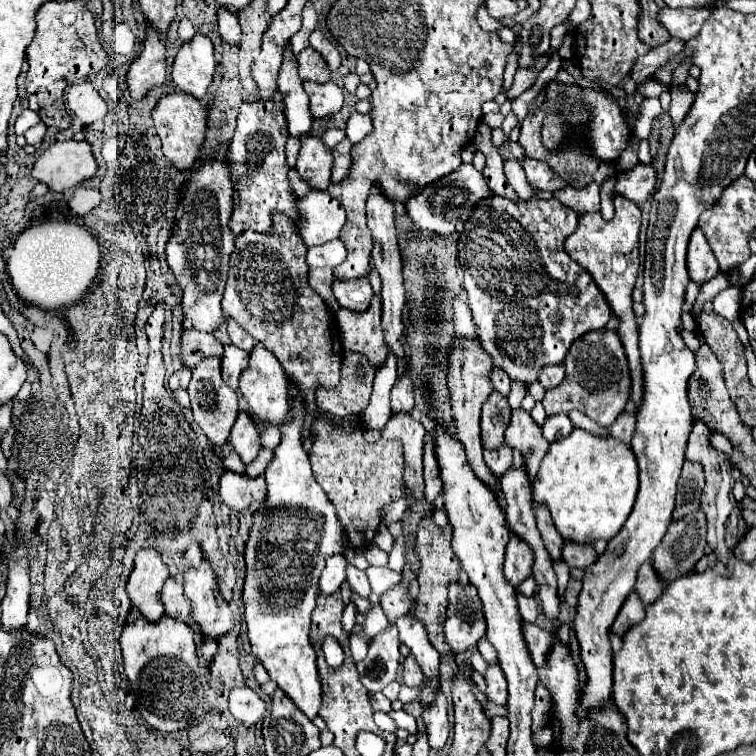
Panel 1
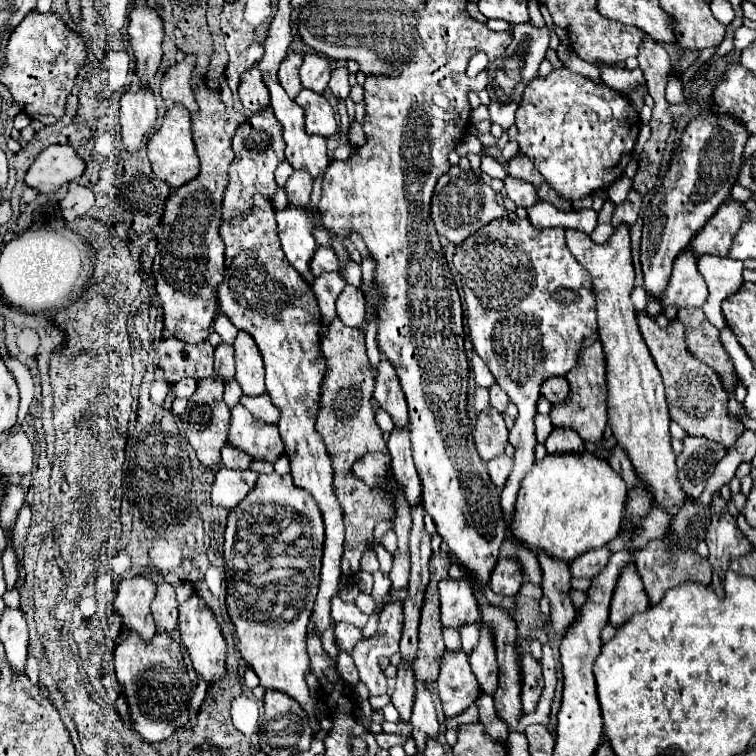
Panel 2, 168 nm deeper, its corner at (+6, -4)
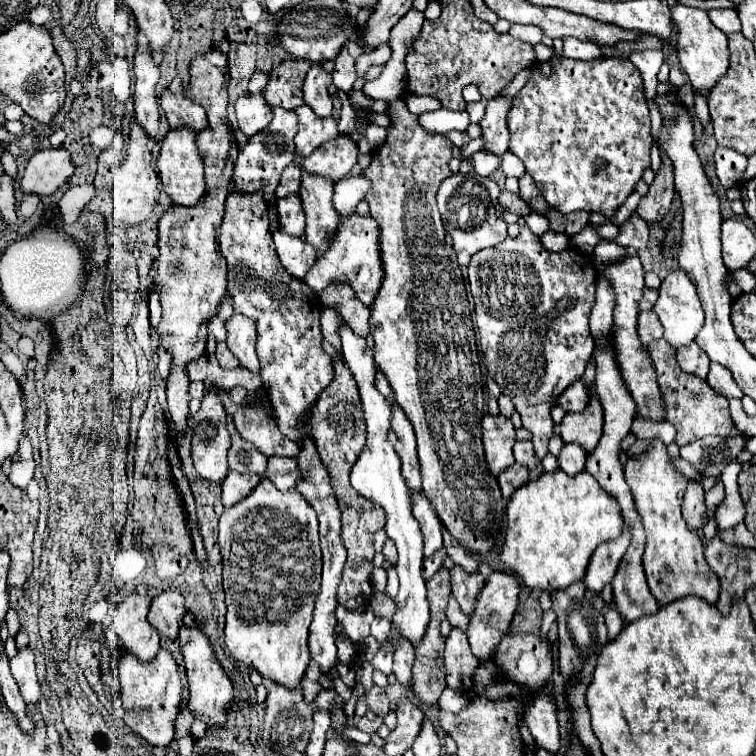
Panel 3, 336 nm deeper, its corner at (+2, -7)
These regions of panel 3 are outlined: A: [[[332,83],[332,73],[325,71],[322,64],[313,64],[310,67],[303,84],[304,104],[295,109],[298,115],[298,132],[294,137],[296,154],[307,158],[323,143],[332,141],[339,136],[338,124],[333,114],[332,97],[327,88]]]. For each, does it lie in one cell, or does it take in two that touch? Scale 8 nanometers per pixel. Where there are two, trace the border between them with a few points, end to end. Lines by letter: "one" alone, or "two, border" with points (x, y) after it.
A: two, border (304, 104), (319, 116), (331, 116)

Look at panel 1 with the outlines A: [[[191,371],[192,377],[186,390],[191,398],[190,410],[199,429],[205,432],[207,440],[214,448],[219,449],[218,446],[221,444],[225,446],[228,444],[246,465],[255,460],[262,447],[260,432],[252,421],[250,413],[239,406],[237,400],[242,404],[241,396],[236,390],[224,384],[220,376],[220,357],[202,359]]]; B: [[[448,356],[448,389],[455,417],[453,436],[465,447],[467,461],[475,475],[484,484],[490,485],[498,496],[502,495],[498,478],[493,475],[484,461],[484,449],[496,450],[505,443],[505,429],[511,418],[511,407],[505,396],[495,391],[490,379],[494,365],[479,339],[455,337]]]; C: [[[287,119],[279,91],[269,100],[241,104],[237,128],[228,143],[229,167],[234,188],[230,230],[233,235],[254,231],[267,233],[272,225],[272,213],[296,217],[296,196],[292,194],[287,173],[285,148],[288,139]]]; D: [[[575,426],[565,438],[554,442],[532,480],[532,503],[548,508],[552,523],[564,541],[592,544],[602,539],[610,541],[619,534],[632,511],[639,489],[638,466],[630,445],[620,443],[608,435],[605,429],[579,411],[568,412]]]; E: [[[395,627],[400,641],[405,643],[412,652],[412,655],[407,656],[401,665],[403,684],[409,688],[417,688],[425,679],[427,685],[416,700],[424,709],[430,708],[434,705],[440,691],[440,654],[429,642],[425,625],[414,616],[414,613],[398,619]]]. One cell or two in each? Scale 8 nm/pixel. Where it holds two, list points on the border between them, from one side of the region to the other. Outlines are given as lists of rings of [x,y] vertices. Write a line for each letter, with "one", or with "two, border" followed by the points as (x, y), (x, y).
A: two, border (242, 409), (236, 415), (234, 424), (230, 429), (228, 443)
B: two, border (494, 390), (482, 404), (479, 416), (480, 441), (484, 448)
C: one
D: two, border (575, 427), (580, 427), (598, 436), (607, 435)
E: two, border (412, 654), (419, 666), (424, 678)

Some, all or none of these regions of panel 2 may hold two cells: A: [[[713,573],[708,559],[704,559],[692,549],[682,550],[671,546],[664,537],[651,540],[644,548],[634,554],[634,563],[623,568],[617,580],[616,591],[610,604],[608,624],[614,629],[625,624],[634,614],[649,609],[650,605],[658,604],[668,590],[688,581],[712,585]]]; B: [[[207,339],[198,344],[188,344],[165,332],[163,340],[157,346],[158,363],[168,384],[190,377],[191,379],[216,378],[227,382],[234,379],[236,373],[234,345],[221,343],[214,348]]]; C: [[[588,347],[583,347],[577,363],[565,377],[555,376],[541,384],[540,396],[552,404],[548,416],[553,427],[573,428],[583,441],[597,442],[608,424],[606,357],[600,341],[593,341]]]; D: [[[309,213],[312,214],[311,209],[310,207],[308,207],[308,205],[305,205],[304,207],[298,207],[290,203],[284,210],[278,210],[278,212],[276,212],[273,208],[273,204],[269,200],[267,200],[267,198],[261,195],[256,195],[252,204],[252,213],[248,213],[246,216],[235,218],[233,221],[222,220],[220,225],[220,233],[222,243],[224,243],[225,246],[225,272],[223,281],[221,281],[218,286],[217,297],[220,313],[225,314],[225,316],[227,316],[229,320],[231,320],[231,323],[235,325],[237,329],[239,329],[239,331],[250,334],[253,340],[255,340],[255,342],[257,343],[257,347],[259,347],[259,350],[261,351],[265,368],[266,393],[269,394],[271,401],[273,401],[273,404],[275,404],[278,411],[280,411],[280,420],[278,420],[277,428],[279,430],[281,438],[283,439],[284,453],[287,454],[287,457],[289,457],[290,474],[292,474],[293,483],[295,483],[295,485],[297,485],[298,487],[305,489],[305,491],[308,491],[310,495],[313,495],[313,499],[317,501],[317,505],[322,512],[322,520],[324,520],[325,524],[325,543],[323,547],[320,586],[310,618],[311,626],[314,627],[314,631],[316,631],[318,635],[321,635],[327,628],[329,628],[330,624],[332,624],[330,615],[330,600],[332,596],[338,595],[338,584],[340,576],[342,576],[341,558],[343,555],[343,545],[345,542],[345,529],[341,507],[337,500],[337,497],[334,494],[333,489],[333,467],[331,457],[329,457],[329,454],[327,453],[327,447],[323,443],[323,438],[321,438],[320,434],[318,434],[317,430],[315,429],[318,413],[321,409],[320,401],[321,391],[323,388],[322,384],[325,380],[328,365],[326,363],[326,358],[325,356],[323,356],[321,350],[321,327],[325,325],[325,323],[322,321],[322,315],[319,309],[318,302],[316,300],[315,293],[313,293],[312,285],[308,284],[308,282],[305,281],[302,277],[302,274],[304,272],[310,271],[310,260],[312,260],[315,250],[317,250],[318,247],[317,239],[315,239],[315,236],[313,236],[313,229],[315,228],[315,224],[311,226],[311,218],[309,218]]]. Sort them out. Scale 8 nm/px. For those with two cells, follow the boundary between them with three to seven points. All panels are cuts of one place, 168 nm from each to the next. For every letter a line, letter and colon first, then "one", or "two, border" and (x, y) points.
A: two, border (634, 563), (634, 568), (640, 577), (650, 604)
B: two, border (214, 348), (213, 368), (218, 378)
C: two, border (563, 377), (568, 383), (568, 393), (563, 401), (552, 404)
D: two, border (276, 212), (274, 217), (280, 241), (279, 245), (288, 263), (301, 274)

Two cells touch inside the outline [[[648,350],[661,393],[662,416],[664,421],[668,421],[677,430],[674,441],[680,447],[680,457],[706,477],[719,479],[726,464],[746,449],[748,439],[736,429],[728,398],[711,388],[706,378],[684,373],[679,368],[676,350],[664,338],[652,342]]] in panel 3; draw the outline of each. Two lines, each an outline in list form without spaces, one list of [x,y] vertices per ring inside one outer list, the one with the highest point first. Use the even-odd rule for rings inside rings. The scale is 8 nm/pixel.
[[[664,338],[652,342],[648,345],[648,350],[661,393],[662,416],[664,421],[668,421],[677,430],[674,441],[679,447],[702,437],[728,438],[741,433],[736,429],[736,423],[731,417],[728,398],[711,388],[706,378],[684,373],[679,368],[676,350]]]
[[[741,433],[728,438],[702,437],[680,447],[680,457],[706,477],[719,479],[726,464],[735,460],[739,452],[746,449],[747,439]]]

